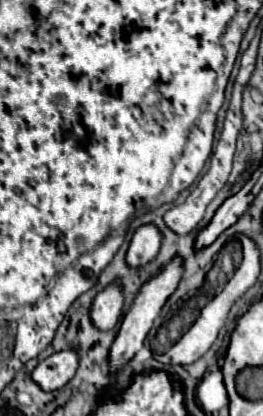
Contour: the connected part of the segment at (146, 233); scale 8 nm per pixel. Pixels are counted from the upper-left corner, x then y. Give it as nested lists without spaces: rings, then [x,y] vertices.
[[[154,223],[138,227],[134,237],[132,237],[128,255],[126,255],[128,263],[132,267],[146,265],[148,261],[152,261],[158,255],[160,243],[162,243],[162,233],[160,233],[160,229]]]

